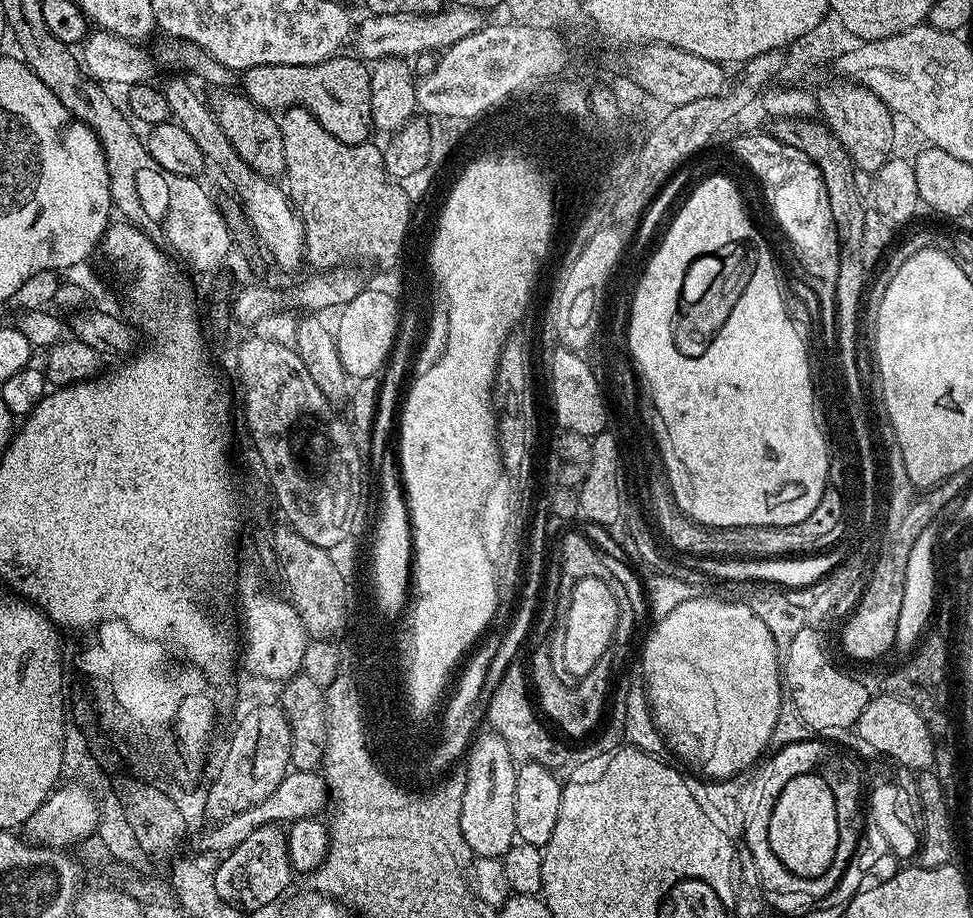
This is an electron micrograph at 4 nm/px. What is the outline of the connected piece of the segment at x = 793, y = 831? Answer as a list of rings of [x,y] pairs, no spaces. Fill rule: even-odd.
[[[802,773],[786,783],[771,815],[770,847],[787,870],[806,879],[827,870],[838,846],[837,813],[834,794],[823,775]]]

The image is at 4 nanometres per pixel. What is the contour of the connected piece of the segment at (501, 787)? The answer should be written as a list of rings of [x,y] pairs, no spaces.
[[[491,730],[481,731],[471,741],[467,760],[468,765],[462,768],[466,774],[460,815],[462,838],[466,838],[466,846],[470,846],[473,857],[502,858],[518,840],[514,826],[514,782],[518,762],[510,754],[506,742]]]

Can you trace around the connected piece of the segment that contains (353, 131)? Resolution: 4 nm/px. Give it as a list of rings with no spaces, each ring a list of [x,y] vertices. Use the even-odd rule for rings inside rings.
[[[337,54],[331,60],[317,64],[267,64],[247,68],[242,74],[243,95],[260,108],[283,110],[297,107],[310,110],[313,118],[334,134],[338,142],[363,144],[374,132],[370,110],[370,68],[355,55],[344,55]]]

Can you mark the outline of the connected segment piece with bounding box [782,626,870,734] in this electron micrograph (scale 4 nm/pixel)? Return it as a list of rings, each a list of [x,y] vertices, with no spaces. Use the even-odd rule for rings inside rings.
[[[807,626],[799,630],[795,639],[791,640],[790,650],[782,660],[782,683],[786,689],[786,696],[794,702],[796,707],[795,715],[808,728],[813,728],[813,733],[836,732],[839,728],[851,729],[858,722],[862,710],[866,710],[870,699],[870,692],[867,692],[858,681],[852,676],[847,676],[830,658],[821,656],[820,647],[816,643],[817,638],[813,636],[812,629]]]

